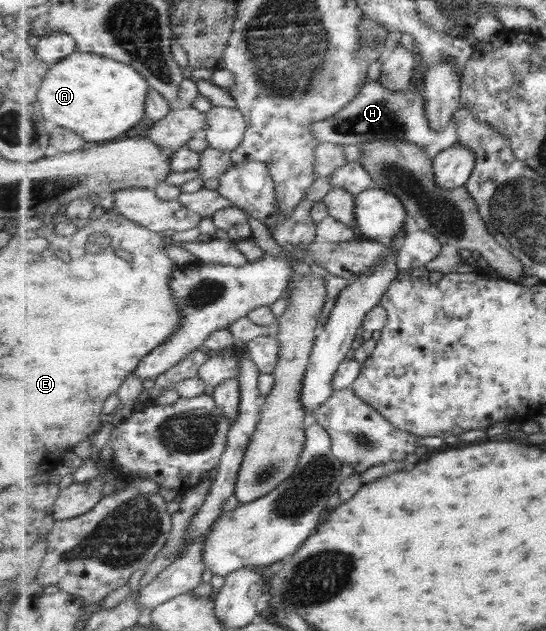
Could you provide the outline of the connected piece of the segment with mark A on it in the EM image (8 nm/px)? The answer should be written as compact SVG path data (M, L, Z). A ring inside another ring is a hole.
M76 51L51 65L38 91L38 107L50 125L64 126L88 142L123 138L146 114L149 82L129 64Z

